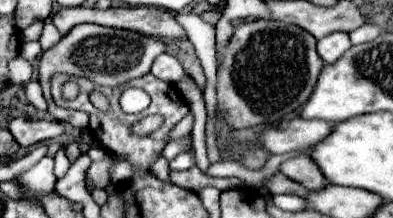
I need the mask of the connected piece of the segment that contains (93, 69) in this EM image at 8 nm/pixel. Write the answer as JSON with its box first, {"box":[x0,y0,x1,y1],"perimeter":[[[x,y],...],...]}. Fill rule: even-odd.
{"box":[38,25,166,129],"perimeter":[[[76,25],[66,37],[60,39],[52,49],[44,51],[40,61],[38,61],[38,71],[40,71],[40,85],[44,91],[44,99],[48,103],[48,113],[60,121],[69,123],[78,129],[87,128],[89,116],[82,111],[72,109],[60,109],[54,105],[50,97],[50,79],[54,73],[68,73],[76,77],[90,77],[94,83],[102,87],[118,87],[130,79],[142,77],[150,73],[152,61],[166,51],[166,45],[154,37],[144,37],[142,33],[132,33],[132,31],[122,31],[122,29],[112,29],[112,27],[100,27],[100,25]]]}

